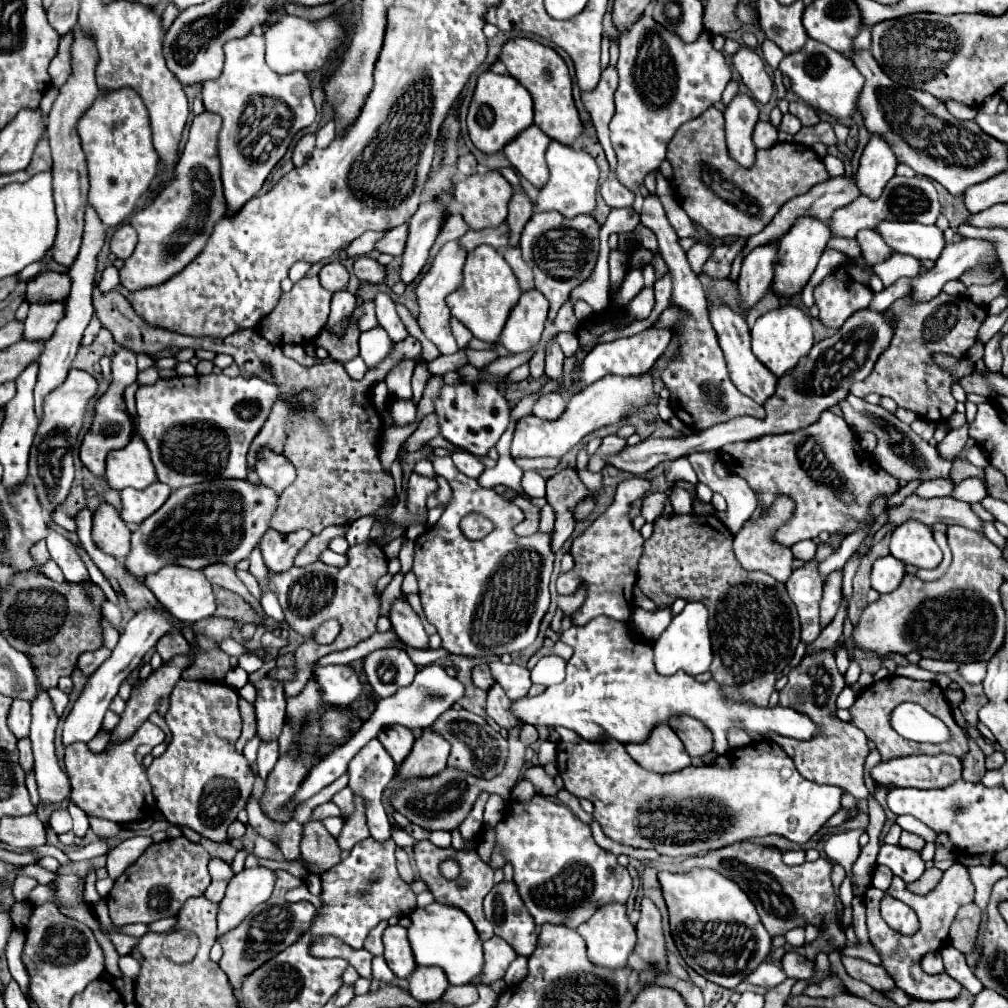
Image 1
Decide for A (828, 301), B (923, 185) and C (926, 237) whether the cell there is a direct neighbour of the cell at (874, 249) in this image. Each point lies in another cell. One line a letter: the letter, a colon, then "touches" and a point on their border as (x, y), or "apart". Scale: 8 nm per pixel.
A: touches (866, 261)
B: touches (861, 229)
C: touches (884, 241)

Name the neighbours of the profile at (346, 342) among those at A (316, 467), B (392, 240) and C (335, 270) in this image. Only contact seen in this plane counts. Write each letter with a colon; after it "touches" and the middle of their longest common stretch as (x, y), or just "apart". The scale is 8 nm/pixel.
A: touches (337, 360)
B: apart
C: apart

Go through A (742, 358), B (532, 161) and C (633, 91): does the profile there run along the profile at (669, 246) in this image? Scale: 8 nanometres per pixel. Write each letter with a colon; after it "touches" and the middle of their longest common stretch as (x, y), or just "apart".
A: touches (725, 359)
B: apart
C: touches (642, 206)

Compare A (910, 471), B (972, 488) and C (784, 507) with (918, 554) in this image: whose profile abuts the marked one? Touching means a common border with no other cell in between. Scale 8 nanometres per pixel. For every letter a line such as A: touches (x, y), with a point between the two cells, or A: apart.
A: apart
B: apart
C: apart

